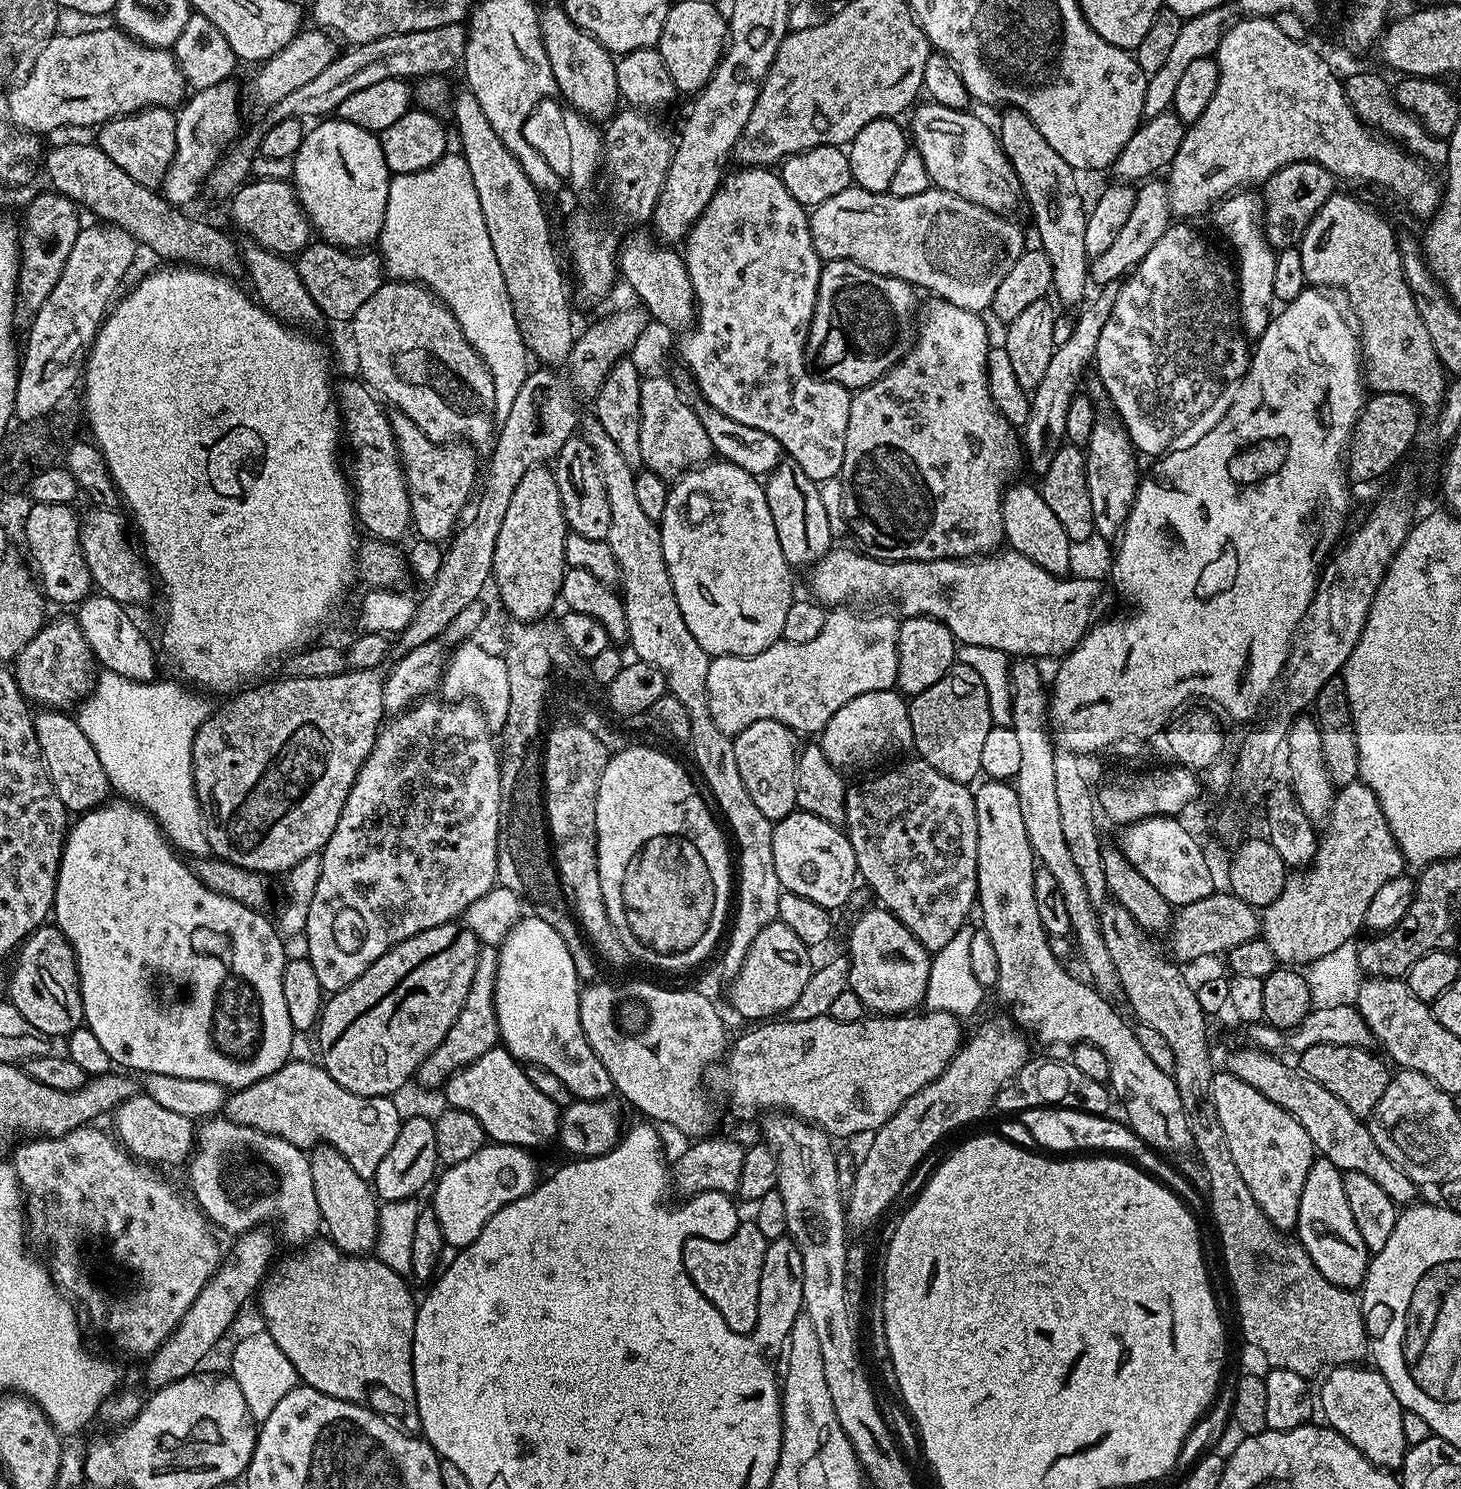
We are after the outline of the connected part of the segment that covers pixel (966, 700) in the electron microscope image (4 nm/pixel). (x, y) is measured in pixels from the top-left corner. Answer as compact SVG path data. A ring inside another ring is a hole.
M959 662L953 664L950 670L946 670L946 674L942 674L942 678L938 678L938 682L934 682L934 686L911 697L908 713L912 727L912 748L919 759L934 766L938 774L946 774L946 778L959 784L971 785L972 779L981 775L982 746L986 734L990 734L993 722L990 718L990 698L986 698L986 685L982 678L978 678L976 671Z

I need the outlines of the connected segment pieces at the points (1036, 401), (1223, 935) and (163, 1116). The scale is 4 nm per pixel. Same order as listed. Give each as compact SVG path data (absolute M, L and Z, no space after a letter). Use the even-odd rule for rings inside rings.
M1116 284L1103 285L1099 289L1100 297L1093 302L1092 309L1088 309L1088 306L1079 309L1080 317L1075 317L1069 341L1065 345L1056 346L1056 352L1048 362L1042 380L1031 393L1027 422L1022 428L1022 446L1026 462L1027 464L1029 462L1030 468L1036 473L1036 476L1043 476L1050 468L1053 454L1065 441L1068 410L1071 402L1079 393L1078 386L1087 366L1089 369L1092 359L1096 355L1098 338L1102 334L1102 326L1106 326L1106 322L1110 318L1117 291Z
M1213 891L1205 900L1185 904L1173 915L1170 925L1170 956L1173 961L1200 960L1203 956L1216 956L1219 952L1227 954L1238 946L1257 939L1262 928L1262 920L1257 909L1242 902L1242 898L1232 895L1231 891L1223 891Z
M137 1094L129 1100L122 1101L114 1109L114 1116L116 1116L117 1132L115 1135L119 1143L141 1162L147 1162L152 1166L180 1163L183 1165L196 1147L198 1128L194 1120L158 1106L148 1095Z

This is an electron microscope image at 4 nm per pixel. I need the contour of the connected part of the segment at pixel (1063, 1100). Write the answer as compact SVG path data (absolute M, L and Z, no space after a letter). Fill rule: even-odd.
M1040 1056L1037 1060L1035 1057L1026 1061L1022 1070L1018 1070L1018 1074L1014 1074L1014 1078L1010 1078L1010 1082L1002 1086L1002 1090L998 1090L994 1108L997 1113L1013 1114L1031 1108L1073 1108L1079 1112L1103 1116L1109 1111L1107 1108L1111 1104L1114 1104L1114 1096L1108 1084L1094 1082L1094 1078L1082 1074L1082 1070L1078 1070L1071 1059L1055 1060L1052 1056Z

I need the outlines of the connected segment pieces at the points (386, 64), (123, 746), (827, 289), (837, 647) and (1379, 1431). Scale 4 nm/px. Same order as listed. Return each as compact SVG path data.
M464 24L440 26L437 29L410 31L407 34L387 35L368 43L357 44L348 52L344 51L326 70L311 82L306 82L291 94L286 94L281 102L274 103L263 111L264 115L256 124L248 127L233 143L233 150L226 154L213 168L205 180L205 191L218 200L227 201L250 177L253 158L259 155L262 138L279 122L299 119L316 120L335 113L346 98L355 91L374 86L377 82L390 79L423 78L425 76L445 75L463 63L465 44L468 41L467 27Z
M101 671L97 675L96 685L79 705L80 729L86 738L90 738L90 746L98 750L98 759L102 761L102 770L106 770L109 785L115 791L117 788L120 791L117 793L123 799L144 808L160 824L160 829L175 849L184 854L189 852L192 858L208 858L212 856L212 847L206 838L208 825L204 823L204 811L196 797L192 747L202 722L210 715L210 707L199 696L199 691L183 683L171 684L168 680L162 680L131 680L122 674Z
M829 260L820 269L820 285L814 306L814 318L808 327L807 351L815 371L825 380L838 382L843 388L859 390L885 376L900 359L912 350L913 337L899 336L899 332L913 331L913 285L893 276L874 274L852 260Z
M848 606L829 611L822 634L805 644L779 639L753 656L713 656L706 670L710 714L722 734L735 737L759 720L777 720L793 732L824 731L826 722L858 694L896 688L897 617L863 616Z
M1342 1364L1333 1367L1323 1380L1324 1385L1318 1388L1318 1408L1328 1419L1327 1427L1342 1434L1377 1468L1403 1469L1404 1455L1410 1447L1402 1434L1405 1411L1398 1398L1394 1398L1394 1390L1390 1390L1386 1378L1372 1366Z

